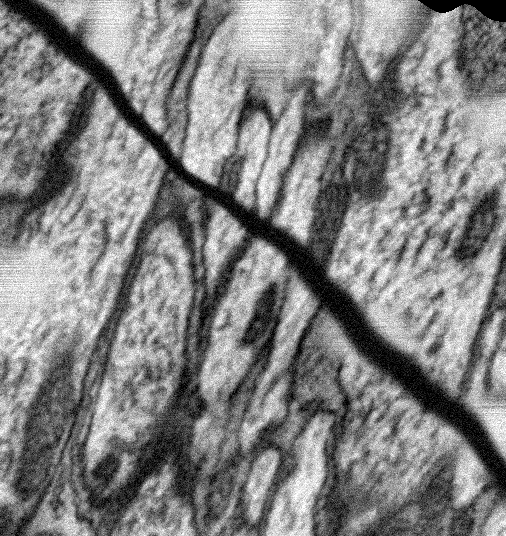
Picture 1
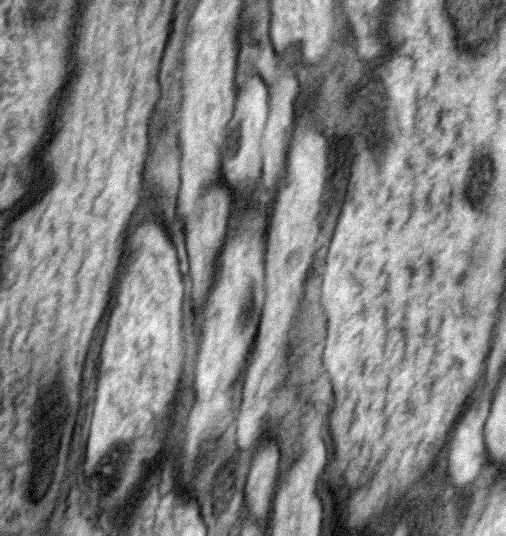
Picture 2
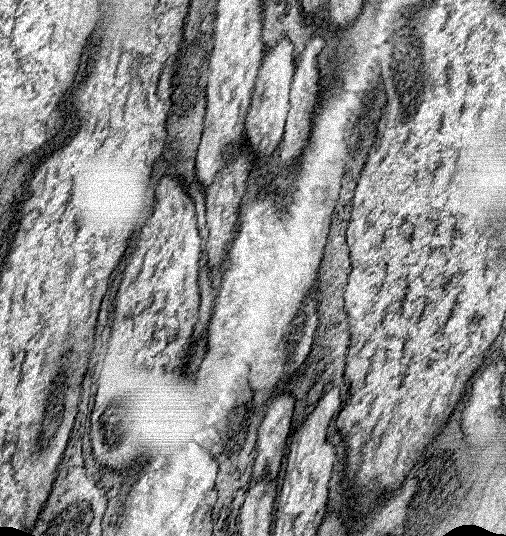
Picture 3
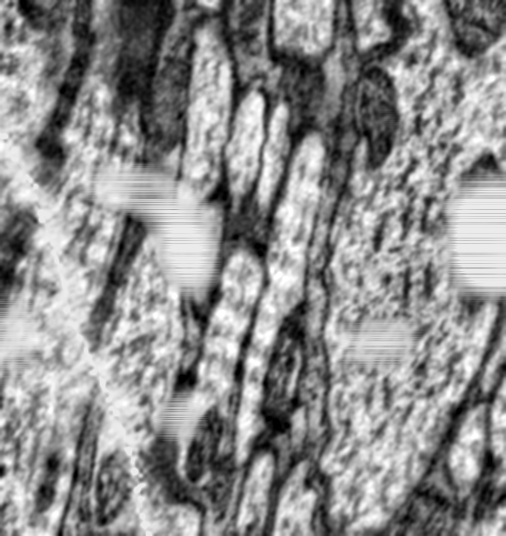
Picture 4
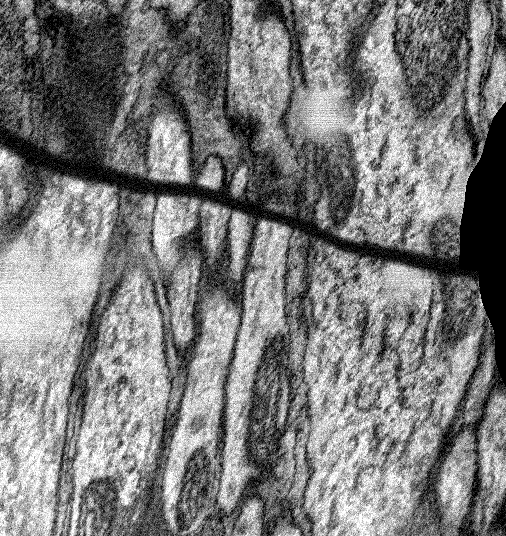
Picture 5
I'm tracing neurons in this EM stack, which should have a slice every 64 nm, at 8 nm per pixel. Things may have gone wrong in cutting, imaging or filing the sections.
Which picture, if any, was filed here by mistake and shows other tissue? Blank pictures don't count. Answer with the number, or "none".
none

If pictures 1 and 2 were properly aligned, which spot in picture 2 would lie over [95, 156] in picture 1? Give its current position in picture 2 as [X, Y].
[68, 163]

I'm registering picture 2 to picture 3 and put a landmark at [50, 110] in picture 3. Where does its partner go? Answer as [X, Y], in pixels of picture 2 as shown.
[28, 163]

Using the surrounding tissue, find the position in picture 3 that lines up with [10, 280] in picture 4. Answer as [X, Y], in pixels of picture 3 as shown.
[23, 217]

